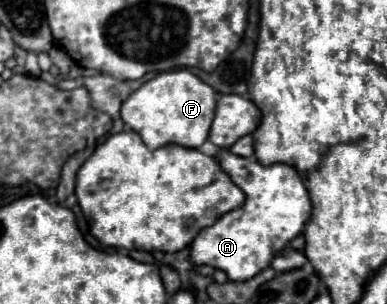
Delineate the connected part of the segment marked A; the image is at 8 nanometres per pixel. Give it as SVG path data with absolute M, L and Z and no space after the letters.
M228 150L216 158L222 170L230 174L232 182L246 192L246 204L220 216L212 226L200 230L200 234L190 244L190 262L208 264L212 268L224 270L230 280L244 282L268 268L274 260L274 254L284 250L286 244L304 230L312 212L312 202L302 178L292 166L262 166L254 158L234 156Z

